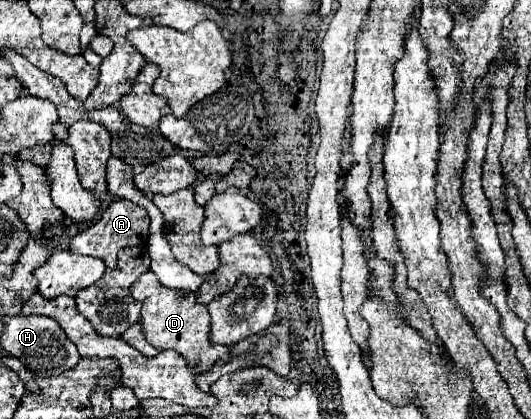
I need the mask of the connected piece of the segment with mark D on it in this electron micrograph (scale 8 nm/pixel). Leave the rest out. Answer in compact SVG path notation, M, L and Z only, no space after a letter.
M147 271L143 273L133 285L131 285L131 295L141 301L141 329L145 339L157 349L173 349L179 355L185 357L187 365L193 369L193 373L205 373L213 367L217 359L231 357L229 347L223 345L211 345L209 341L209 311L205 305L197 303L195 293L183 293L181 289L167 289L165 285L159 283L155 273Z

